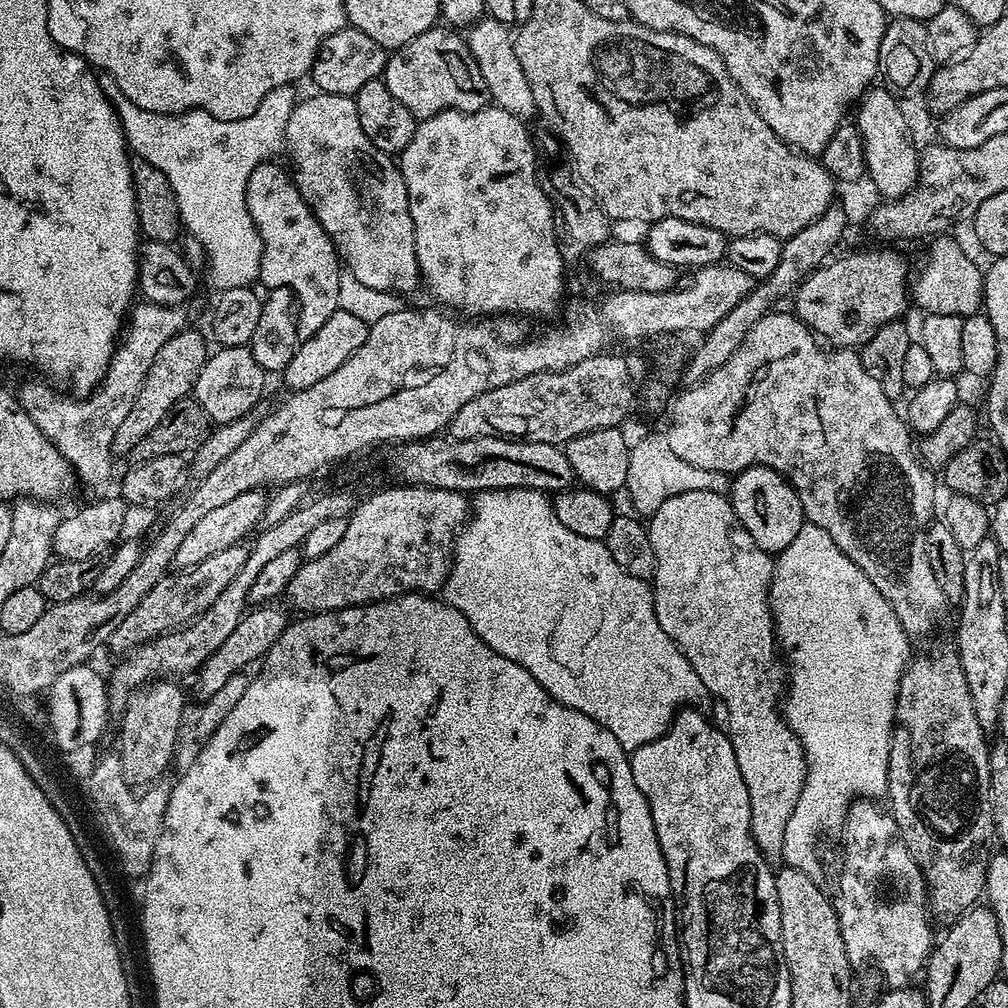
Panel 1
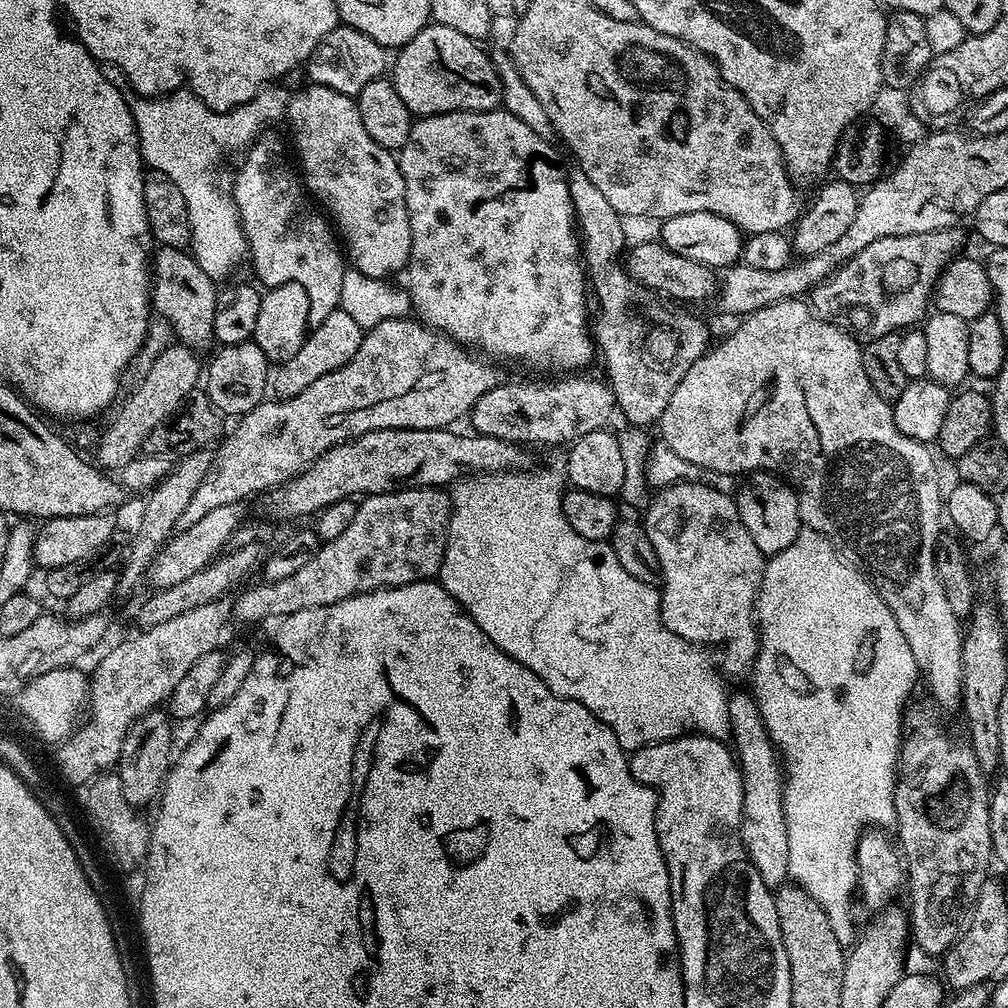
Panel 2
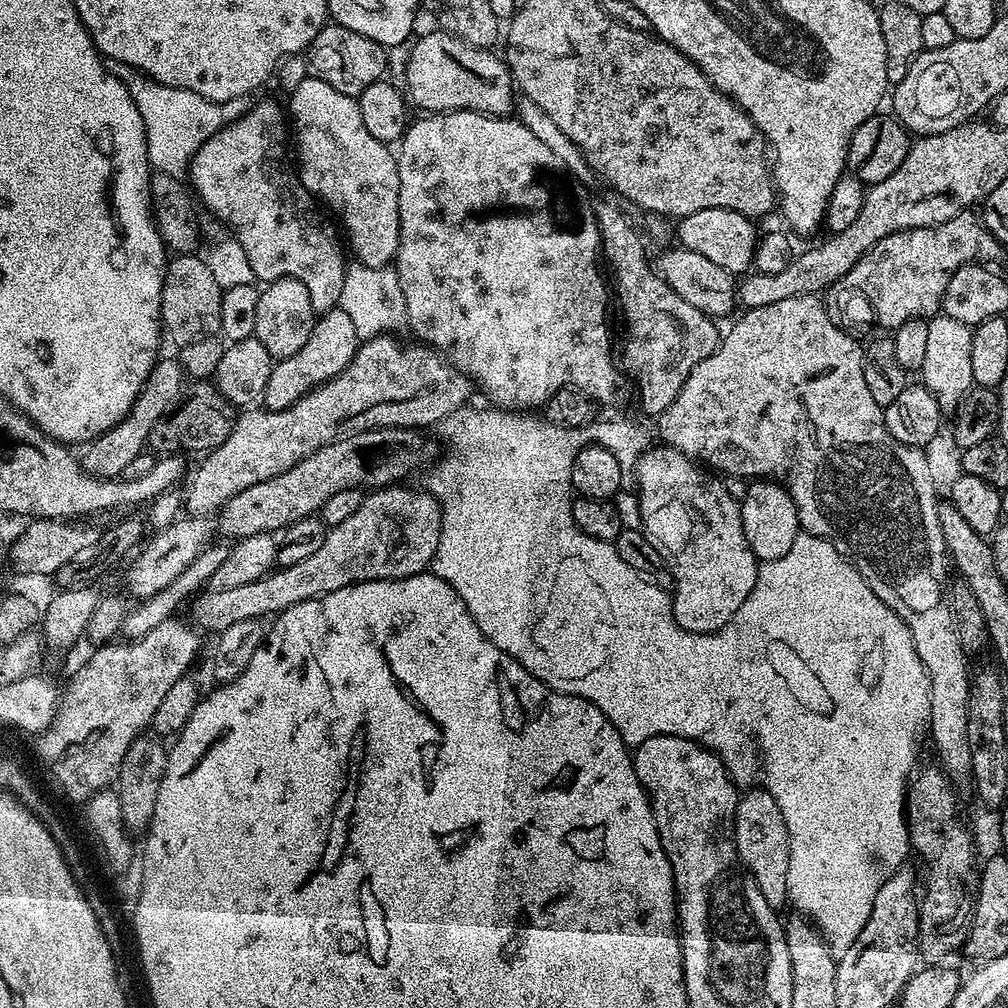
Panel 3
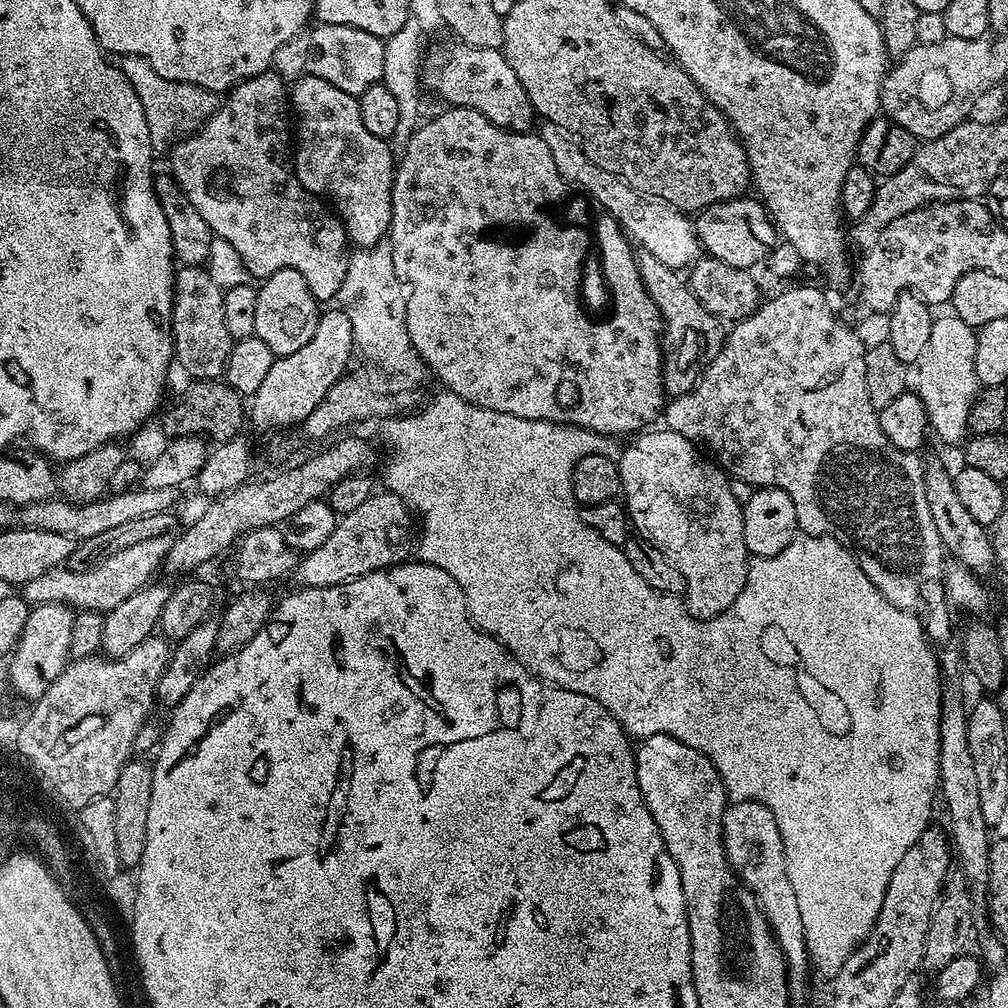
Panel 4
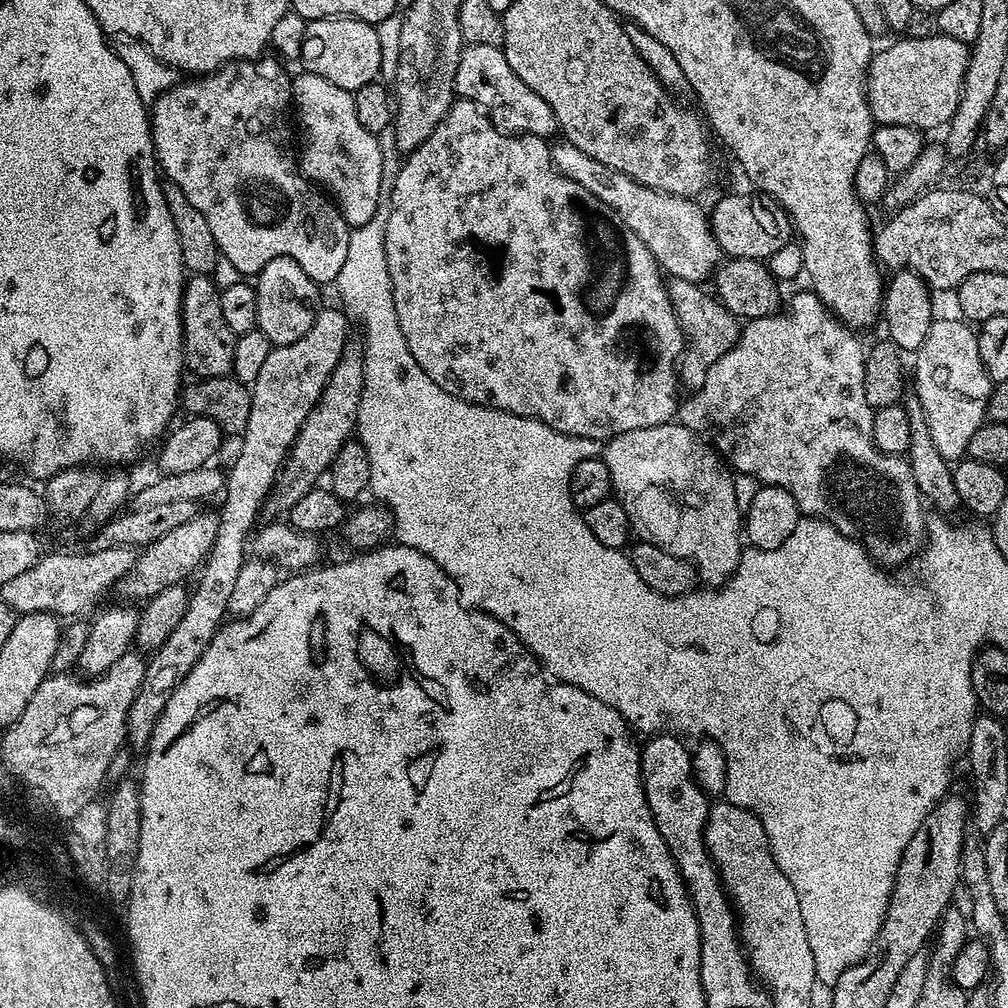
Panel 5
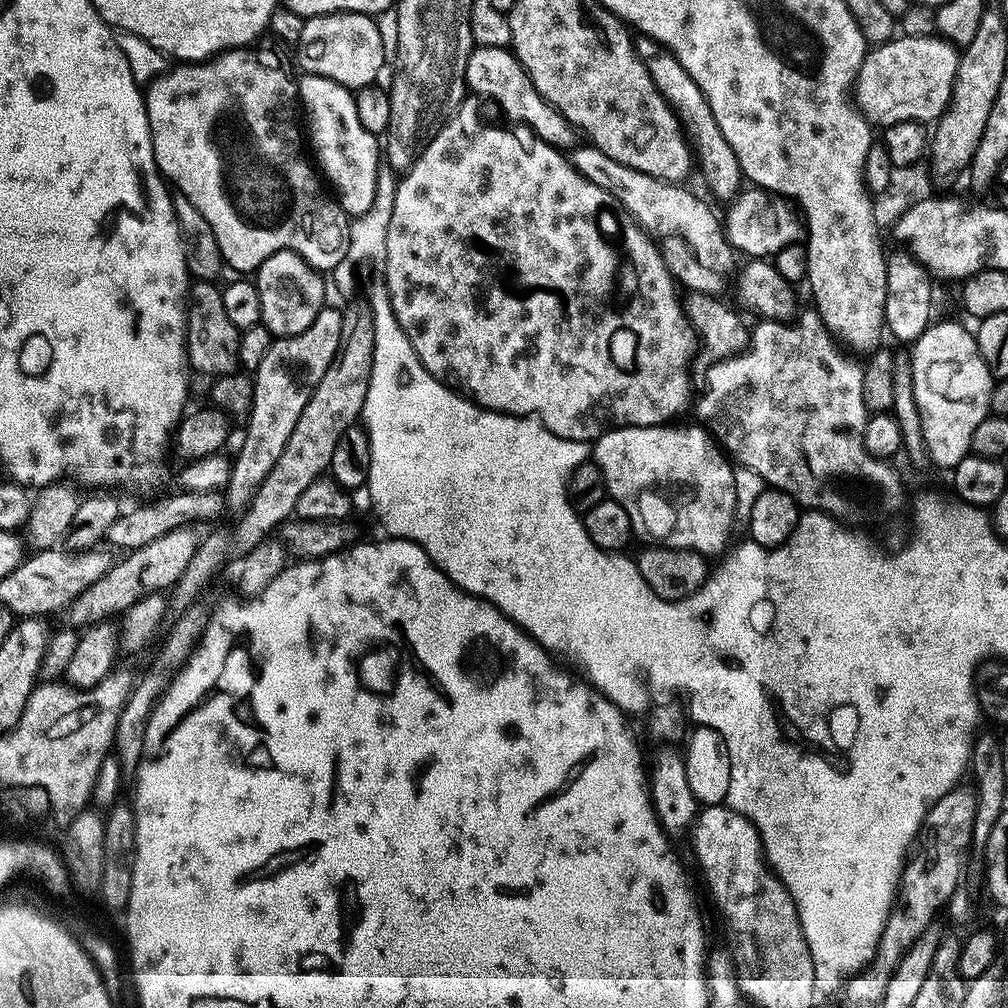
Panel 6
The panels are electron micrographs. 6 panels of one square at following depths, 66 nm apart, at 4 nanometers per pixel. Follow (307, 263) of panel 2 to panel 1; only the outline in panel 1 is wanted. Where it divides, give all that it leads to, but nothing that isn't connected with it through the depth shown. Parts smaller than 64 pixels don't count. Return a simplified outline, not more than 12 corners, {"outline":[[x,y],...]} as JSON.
{"outline":[[276,162],[252,171],[259,283],[288,288],[296,332],[339,311],[342,261]]}

